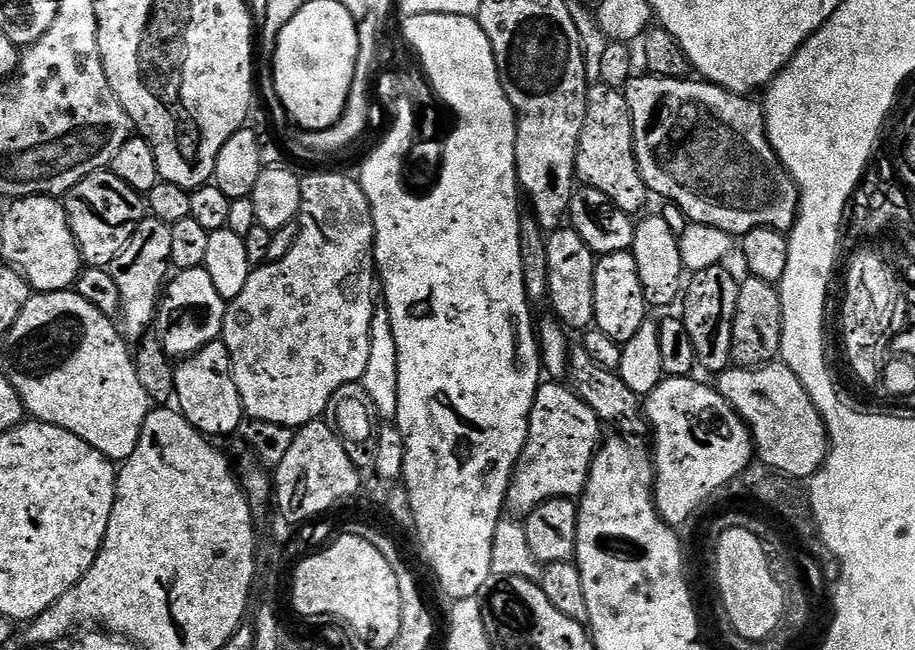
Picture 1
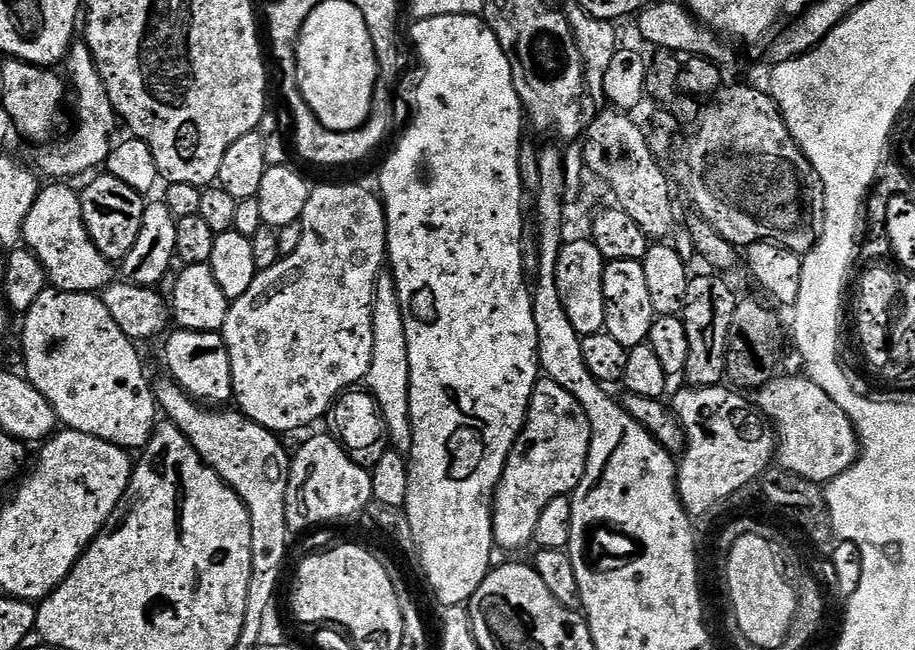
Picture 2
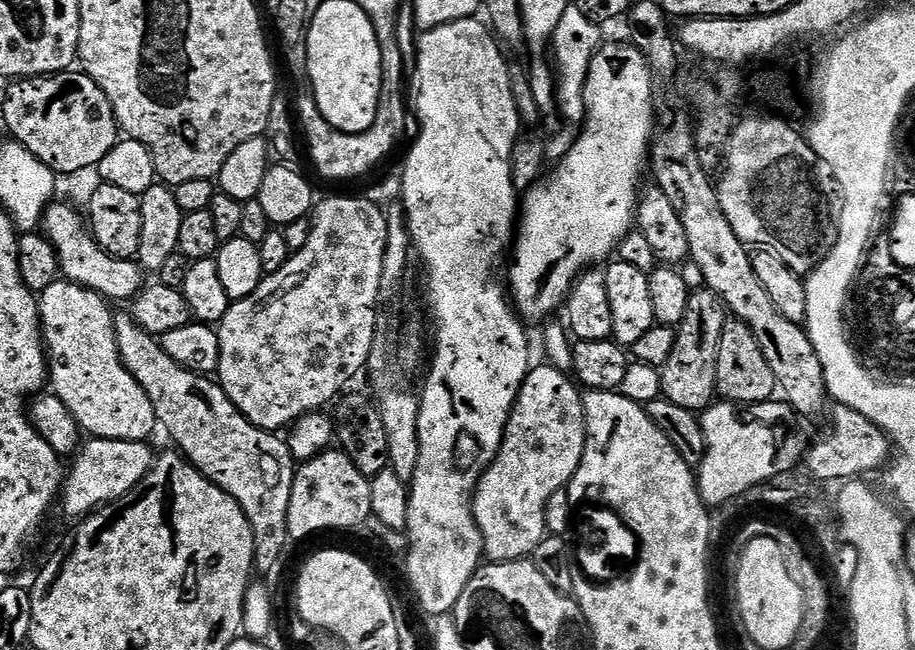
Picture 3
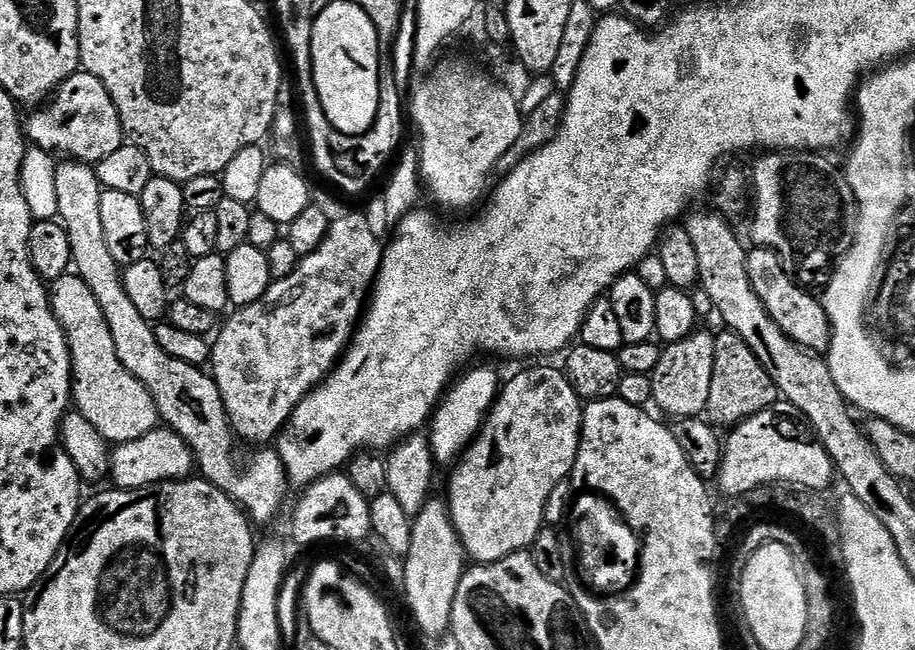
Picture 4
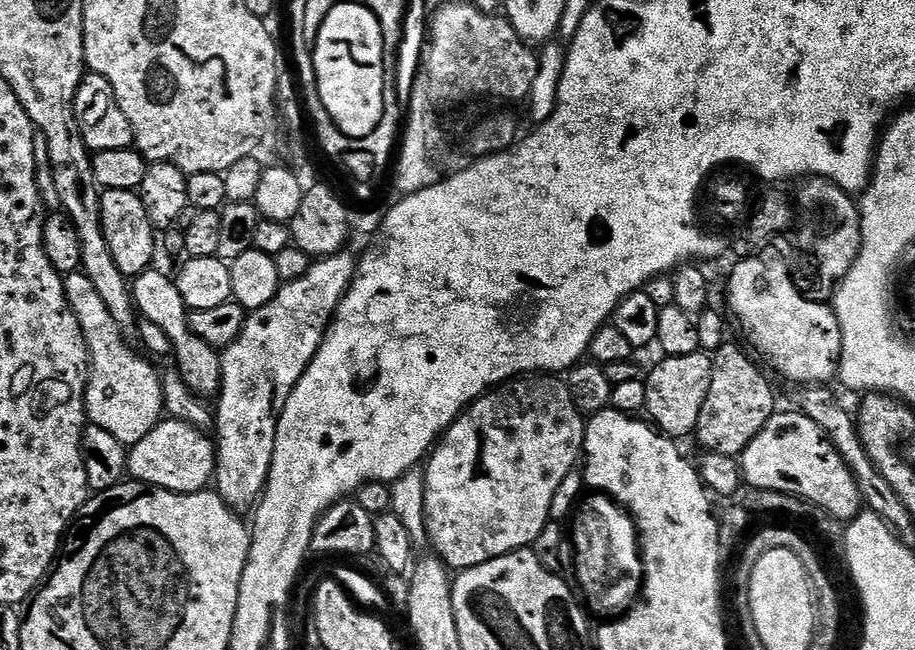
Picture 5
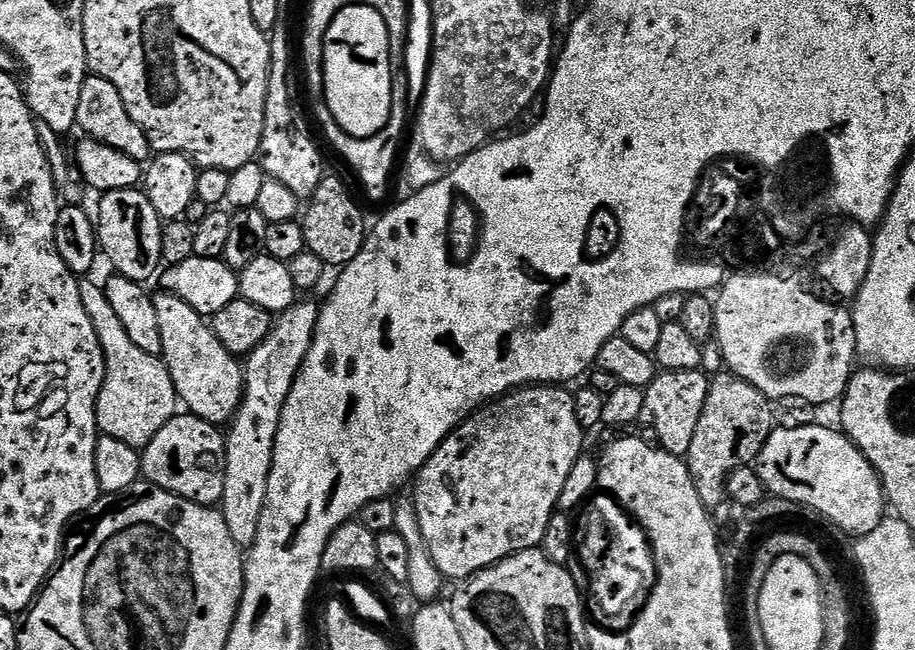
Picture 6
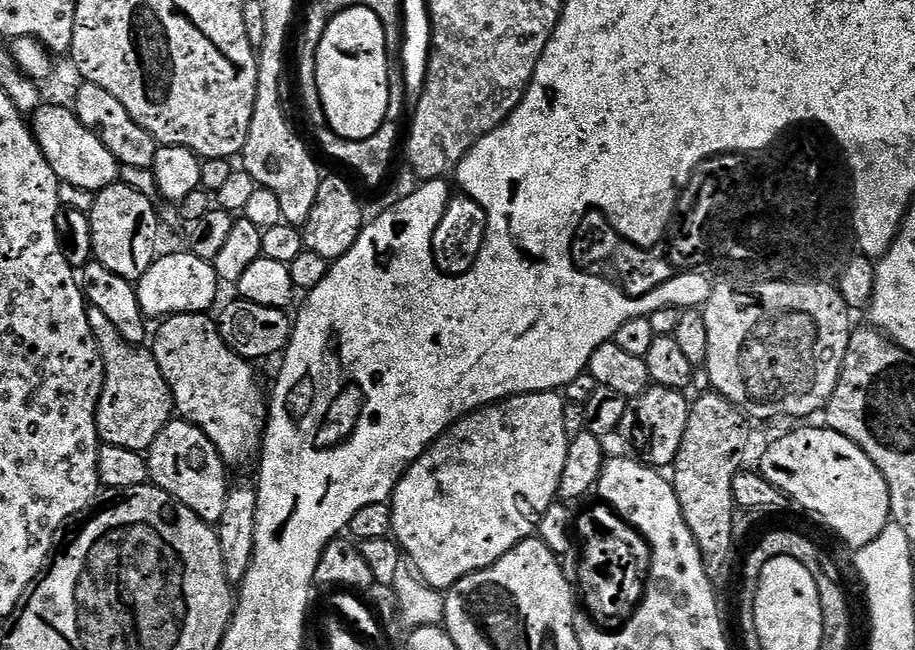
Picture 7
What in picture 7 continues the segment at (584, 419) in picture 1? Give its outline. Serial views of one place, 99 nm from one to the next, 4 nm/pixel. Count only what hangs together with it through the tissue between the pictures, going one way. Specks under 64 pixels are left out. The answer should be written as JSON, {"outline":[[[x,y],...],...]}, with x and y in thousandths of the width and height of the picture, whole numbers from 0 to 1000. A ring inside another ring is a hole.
{"outline":[[[611,602],[605,603],[572,603],[568,609],[556,609],[553,615],[544,615],[541,622],[533,622],[529,628],[499,646],[490,663],[484,665],[461,700],[452,709],[442,726],[442,734],[433,743],[433,752],[428,757],[426,774],[428,777],[428,825],[437,840],[438,851],[446,855],[454,885],[458,886],[464,898],[472,905],[489,908],[495,905],[505,889],[544,865],[562,840],[566,840],[578,828],[587,823],[592,791],[601,785],[601,778],[609,774],[612,762],[612,743],[614,742],[614,723],[619,717],[619,692],[623,672],[619,668],[616,654],[617,614]]]}

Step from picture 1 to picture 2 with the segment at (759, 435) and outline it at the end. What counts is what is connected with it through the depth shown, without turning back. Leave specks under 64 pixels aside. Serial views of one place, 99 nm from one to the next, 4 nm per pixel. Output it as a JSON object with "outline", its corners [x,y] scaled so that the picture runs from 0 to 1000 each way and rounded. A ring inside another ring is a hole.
{"outline":[[[848,575],[825,605],[824,622],[827,629],[842,648],[849,674],[847,706],[851,718],[860,726],[872,729],[877,735],[887,738],[901,748],[906,738],[916,735],[940,700],[940,675],[936,672],[936,658],[929,649],[927,638],[898,600],[898,594],[884,585],[882,577],[855,578]]]}

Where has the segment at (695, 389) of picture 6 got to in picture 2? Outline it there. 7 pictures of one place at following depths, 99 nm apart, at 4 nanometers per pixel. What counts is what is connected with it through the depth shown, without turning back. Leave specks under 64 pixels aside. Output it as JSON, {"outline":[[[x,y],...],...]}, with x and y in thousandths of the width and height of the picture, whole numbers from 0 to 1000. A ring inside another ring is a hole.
{"outline":[[[757,423],[753,429],[745,482],[750,520],[754,526],[754,551],[750,551],[745,578],[758,597],[780,597],[792,583],[799,486],[807,466],[807,455],[800,451],[799,440],[787,426],[790,423],[778,423],[783,425]]]}

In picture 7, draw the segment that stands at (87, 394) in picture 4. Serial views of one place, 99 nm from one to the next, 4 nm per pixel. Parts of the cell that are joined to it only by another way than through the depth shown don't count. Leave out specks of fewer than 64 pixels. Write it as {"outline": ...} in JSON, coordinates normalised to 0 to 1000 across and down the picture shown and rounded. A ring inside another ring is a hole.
{"outline":[[[97,472],[96,494],[105,522],[105,531],[109,535],[109,549],[114,554],[114,598],[105,626],[105,663],[108,665],[113,682],[120,686],[133,686],[133,692],[161,697],[168,674],[173,674],[175,663],[181,657],[185,646],[189,645],[188,602],[184,597],[173,557],[166,549],[161,534],[138,526],[138,520],[133,520],[133,514],[125,508],[123,498],[116,491],[116,483],[111,483],[111,477]]]}

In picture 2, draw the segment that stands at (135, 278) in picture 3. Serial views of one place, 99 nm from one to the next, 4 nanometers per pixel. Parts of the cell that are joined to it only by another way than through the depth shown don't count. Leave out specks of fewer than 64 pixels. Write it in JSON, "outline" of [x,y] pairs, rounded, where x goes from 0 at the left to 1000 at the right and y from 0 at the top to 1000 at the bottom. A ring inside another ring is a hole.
{"outline":[[[52,280],[45,288],[36,322],[33,323],[33,329],[30,329],[26,342],[25,374],[46,403],[56,442],[63,445],[64,449],[109,452],[119,437],[123,435],[122,412],[125,412],[125,406],[109,389],[107,378],[103,378],[92,346],[92,331],[87,322],[87,295],[79,291],[79,286],[74,280]]]}

